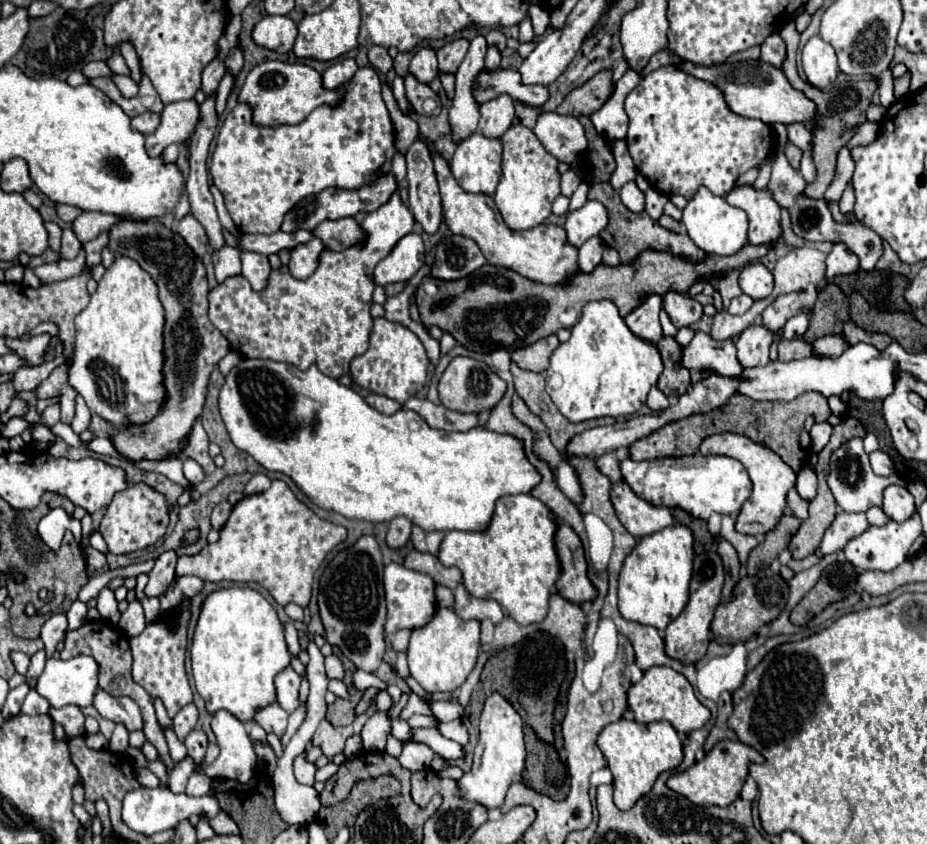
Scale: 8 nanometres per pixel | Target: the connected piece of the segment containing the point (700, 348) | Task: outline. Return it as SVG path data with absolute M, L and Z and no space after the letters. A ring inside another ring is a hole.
M697 331L689 347L683 347L683 365L689 369L711 369L719 375L737 375L741 363L737 359L735 337L725 341L715 341L707 333Z

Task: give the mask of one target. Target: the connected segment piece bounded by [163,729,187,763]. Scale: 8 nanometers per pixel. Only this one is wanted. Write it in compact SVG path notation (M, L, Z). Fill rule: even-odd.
M163 729L165 731L165 739L167 739L167 745L169 745L169 753L171 753L171 759L177 763L181 761L185 755L187 755L187 749L185 745L175 737L173 729Z

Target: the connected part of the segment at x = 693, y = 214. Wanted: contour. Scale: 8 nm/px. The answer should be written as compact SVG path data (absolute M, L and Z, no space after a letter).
M699 187L697 193L687 201L681 223L685 225L687 235L697 243L697 247L711 255L733 255L747 243L745 211L729 205L723 197L713 195L707 187Z

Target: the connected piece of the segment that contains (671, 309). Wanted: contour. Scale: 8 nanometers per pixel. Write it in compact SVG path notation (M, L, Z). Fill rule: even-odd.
M667 291L663 295L663 309L677 327L689 327L703 315L703 305L679 291Z

